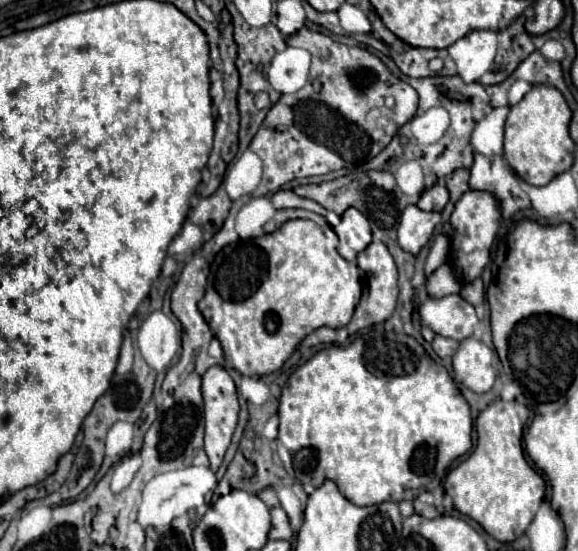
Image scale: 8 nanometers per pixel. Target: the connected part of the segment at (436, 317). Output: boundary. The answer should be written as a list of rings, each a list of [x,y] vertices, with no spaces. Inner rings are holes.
[[[459,293],[445,295],[441,299],[425,297],[419,305],[419,317],[423,325],[433,329],[437,335],[463,341],[473,335],[479,319],[473,305],[469,305]]]

